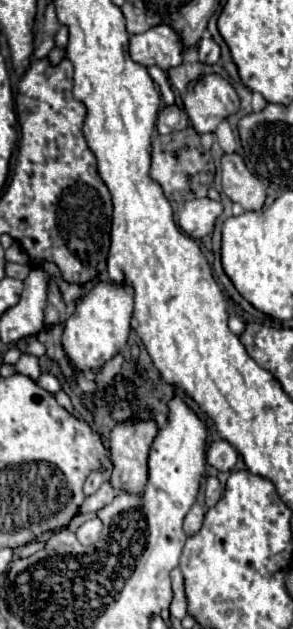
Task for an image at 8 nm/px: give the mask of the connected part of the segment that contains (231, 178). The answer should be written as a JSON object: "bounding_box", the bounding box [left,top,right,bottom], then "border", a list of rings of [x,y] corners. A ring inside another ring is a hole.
{"bounding_box":[222,154,266,210],"border":[[[224,154],[222,156],[222,190],[244,210],[262,210],[266,188],[264,184],[246,168],[242,156]]]}

